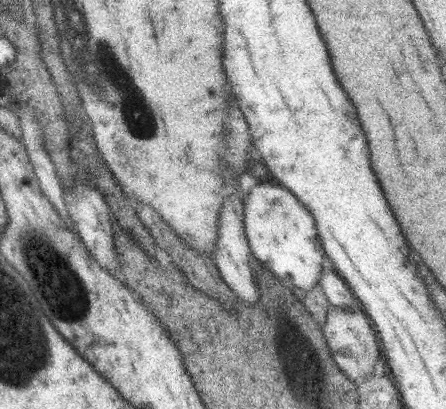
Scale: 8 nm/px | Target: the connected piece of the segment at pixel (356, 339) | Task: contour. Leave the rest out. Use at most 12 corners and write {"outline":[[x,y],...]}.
{"outline":[[359,303],[322,327],[341,371],[360,385],[380,371],[374,325]]}

